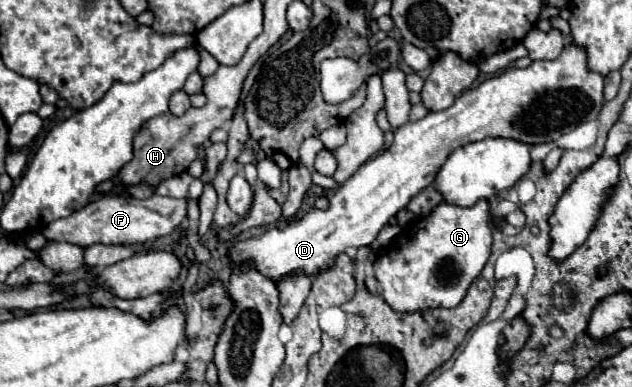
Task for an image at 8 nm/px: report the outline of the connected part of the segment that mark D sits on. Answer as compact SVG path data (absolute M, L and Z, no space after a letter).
M569 43L569 45L565 45L563 53L561 53L557 59L553 59L553 61L533 61L533 63L531 63L529 67L525 67L525 69L507 69L507 71L503 71L501 75L495 75L495 77L491 77L491 79L485 79L479 87L463 91L449 109L445 109L445 111L431 111L431 113L427 113L427 117L423 117L423 119L419 119L419 121L409 121L409 123L401 125L401 127L395 131L395 141L393 141L393 145L391 145L385 153L379 153L377 157L373 157L373 159L369 159L367 163L363 163L363 167L359 167L359 169L329 197L329 207L327 207L327 211L323 211L323 209L309 209L307 213L301 213L299 217L295 217L293 223L285 223L285 225L281 225L281 227L271 227L271 229L267 229L265 233L261 233L259 237L251 237L251 239L245 239L245 241L237 241L235 245L229 247L227 259L231 261L231 267L233 267L233 269L237 267L237 269L245 271L245 269L251 265L251 267L255 267L259 273L263 273L265 277L269 277L269 279L275 281L275 283L279 283L279 281L281 281L283 277L287 277L287 275L309 275L309 277L315 277L317 273L331 269L331 267L335 265L337 255L343 253L347 247L371 245L371 243L377 239L379 231L389 223L389 219L395 217L397 211L405 209L407 203L409 203L419 191L423 191L425 187L429 187L429 185L435 181L435 175L437 175L439 167L445 163L447 155L449 155L451 151L455 151L457 147L463 147L463 145L475 143L475 141L483 141L483 139L487 139L487 137L505 137L505 139L515 139L515 141L521 141L521 143L527 143L527 145L557 141L559 135L565 135L565 133L573 131L575 127L579 127L581 123L587 123L587 121L595 119L597 113L599 113L599 109L601 109L601 105L603 105L603 77L601 77L599 73L589 71L589 69L587 69L585 51L583 51L581 47L575 47L575 45Z

